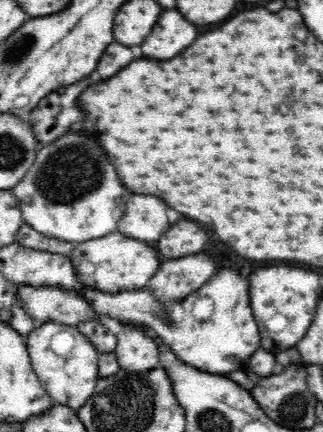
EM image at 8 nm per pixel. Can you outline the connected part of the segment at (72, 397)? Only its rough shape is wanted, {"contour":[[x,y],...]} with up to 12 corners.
{"contour":[[45,322],[26,347],[55,404],[79,409],[99,352],[75,326]]}

